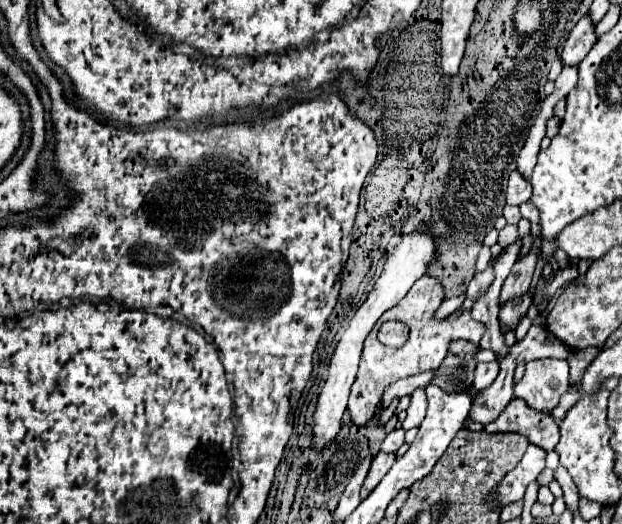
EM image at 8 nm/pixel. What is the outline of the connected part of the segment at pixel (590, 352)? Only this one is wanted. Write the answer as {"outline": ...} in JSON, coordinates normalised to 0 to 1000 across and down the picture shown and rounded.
{"outline":[[[947,662],[941,670],[921,670],[921,677],[915,677],[915,697],[918,697],[918,731],[931,731],[941,700],[966,674],[963,662]]]}

